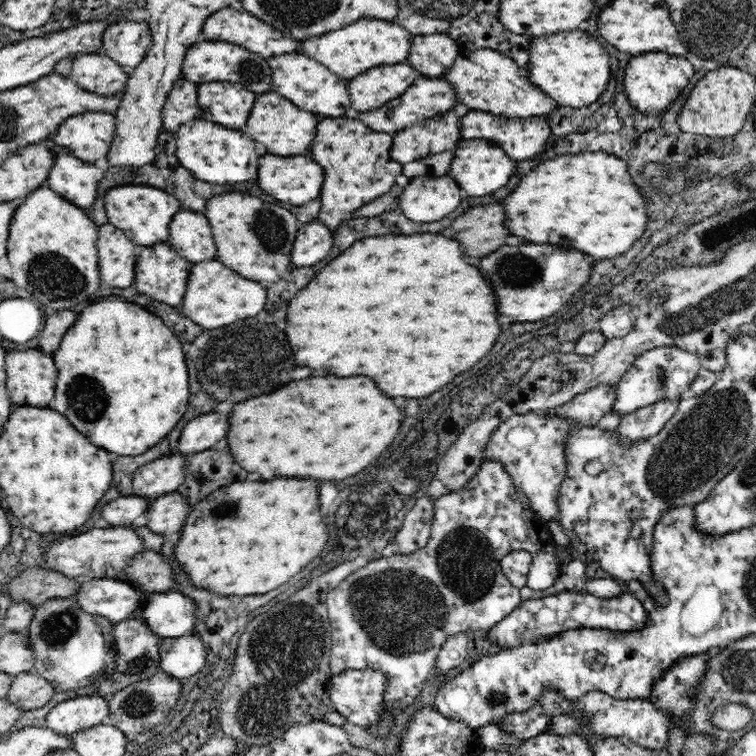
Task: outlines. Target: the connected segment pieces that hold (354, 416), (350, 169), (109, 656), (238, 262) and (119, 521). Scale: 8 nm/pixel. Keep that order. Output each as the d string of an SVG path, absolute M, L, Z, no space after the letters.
M318 376L294 380L278 392L250 398L232 408L230 430L226 434L228 450L246 472L258 472L262 480L286 478L312 478L318 482L344 480L366 468L378 458L396 438L402 424L402 414L390 398L386 398L370 378L336 378Z
M342 116L320 122L312 142L312 156L326 170L318 219L329 230L334 232L350 212L390 192L397 177L403 174L403 164L392 157L392 148L393 134L370 130L358 119Z
M72 597L48 599L45 603L37 605L34 618L27 630L32 652L34 652L34 669L42 676L56 692L70 690L82 684L96 682L103 683L115 670L115 636L113 633L115 623L99 615L88 614L76 604Z
M228 192L212 196L204 214L212 226L218 250L216 260L236 268L238 274L254 282L278 282L288 272L298 218L292 212L280 208L278 202L266 202L266 198L258 198L258 194Z
M126 495L106 502L100 512L111 526L132 526L132 521L145 514L150 500L138 495Z

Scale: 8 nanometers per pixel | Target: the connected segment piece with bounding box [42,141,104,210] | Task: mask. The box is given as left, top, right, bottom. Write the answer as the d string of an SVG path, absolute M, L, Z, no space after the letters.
M44 141L42 144L48 146L55 155L47 175L51 190L81 209L90 208L97 199L98 183L104 171L93 163L76 158L70 150L52 141Z

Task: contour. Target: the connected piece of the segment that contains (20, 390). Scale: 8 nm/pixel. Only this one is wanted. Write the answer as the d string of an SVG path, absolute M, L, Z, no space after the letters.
M40 350L6 354L6 388L12 402L20 406L48 406L57 382L52 356Z

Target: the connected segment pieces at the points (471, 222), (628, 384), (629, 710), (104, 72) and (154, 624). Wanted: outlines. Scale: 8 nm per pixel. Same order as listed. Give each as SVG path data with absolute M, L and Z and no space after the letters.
M476 206L458 216L462 230L456 234L456 240L468 256L486 256L490 250L506 244L506 228L502 226L502 206Z
M659 346L639 354L629 369L621 376L615 387L612 412L620 417L640 410L658 401L676 401L689 394L690 384L701 369L699 358L687 350L675 346Z
M591 691L584 694L582 698L573 703L573 707L578 712L589 712L593 716L589 721L588 733L590 740L598 735L600 738L620 738L628 736L635 744L648 748L649 750L665 749L672 738L670 724L672 724L672 715L666 714L661 708L655 706L649 699L616 699L605 691Z
M103 51L78 54L71 64L69 79L80 88L103 97L123 93L129 79L129 70L120 66Z
M176 590L166 593L147 593L147 597L135 607L131 618L143 622L156 637L178 638L190 634L194 629L196 607L192 604L192 600L188 600Z

